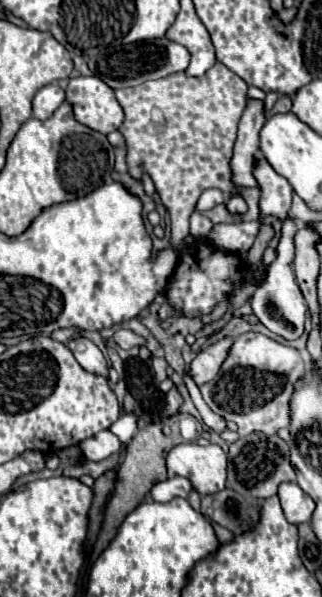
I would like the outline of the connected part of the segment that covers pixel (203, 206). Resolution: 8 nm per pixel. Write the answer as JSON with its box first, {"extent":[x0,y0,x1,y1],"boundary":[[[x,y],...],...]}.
{"extent":[197,188,225,212],"boundary":[[[209,188],[209,190],[205,190],[205,192],[201,194],[201,198],[199,198],[199,202],[197,202],[197,210],[199,210],[199,212],[211,210],[213,206],[223,204],[223,202],[225,202],[223,192],[221,192],[219,188]]]}

